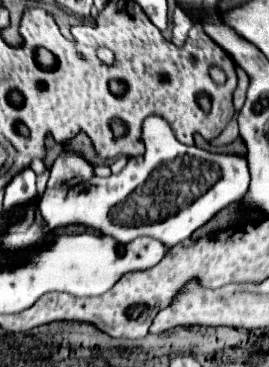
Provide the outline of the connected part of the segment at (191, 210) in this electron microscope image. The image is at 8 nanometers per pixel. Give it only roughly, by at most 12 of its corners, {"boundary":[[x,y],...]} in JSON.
{"boundary":[[142,122],[120,174],[50,188],[56,230],[176,246],[248,190],[244,156]]}

